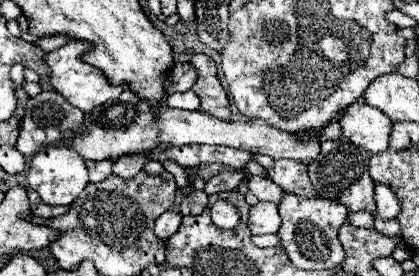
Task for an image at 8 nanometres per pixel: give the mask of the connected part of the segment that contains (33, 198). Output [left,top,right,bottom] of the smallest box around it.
[29,190,69,218]

